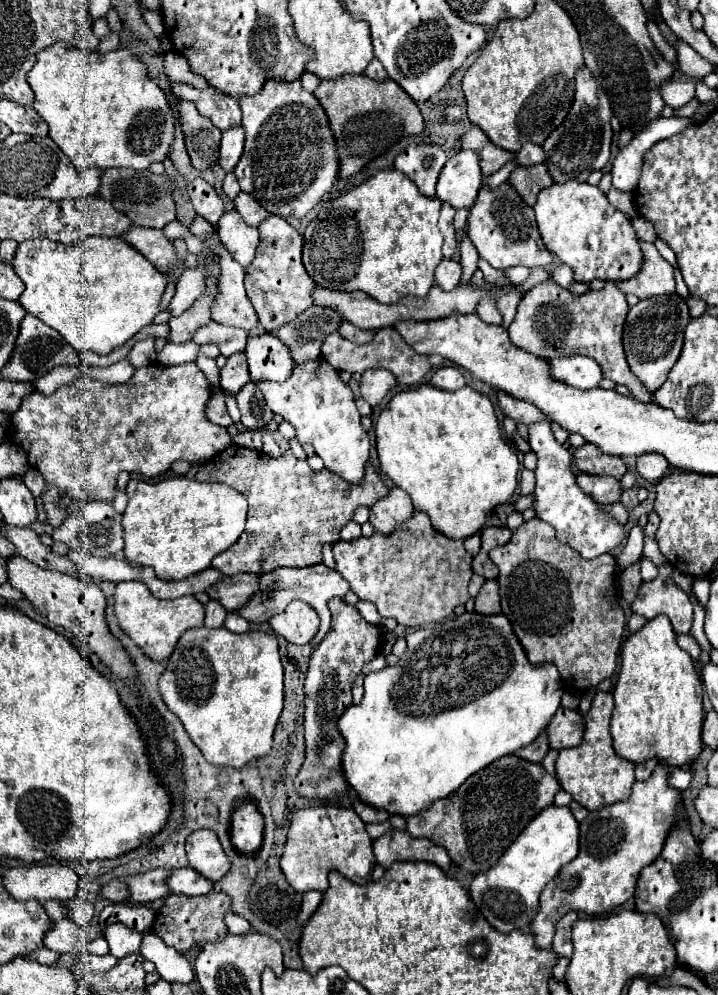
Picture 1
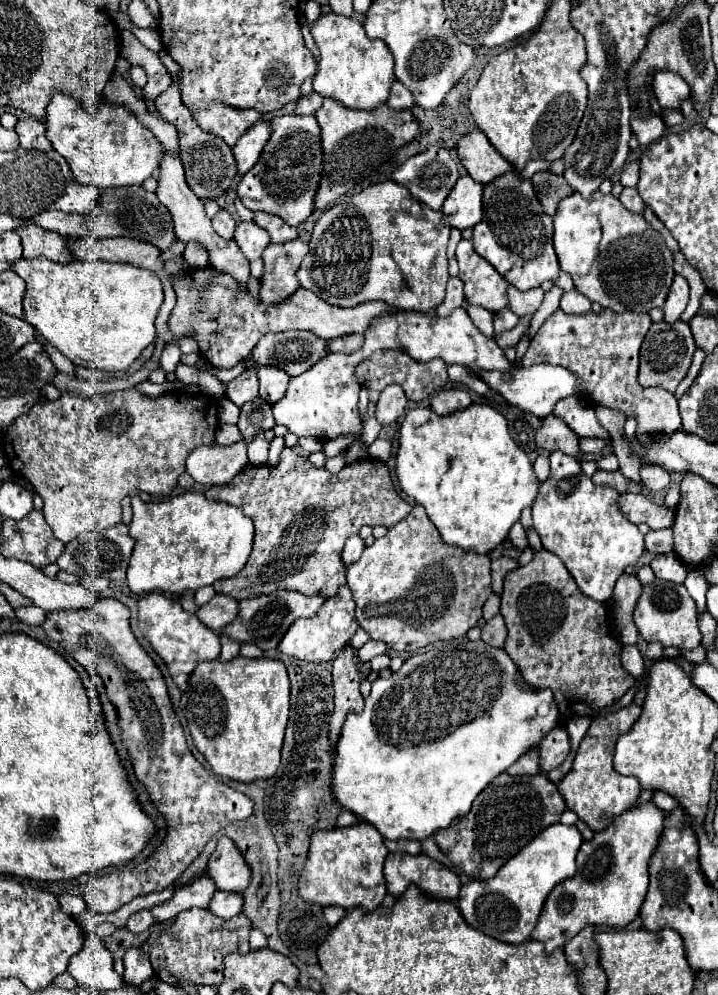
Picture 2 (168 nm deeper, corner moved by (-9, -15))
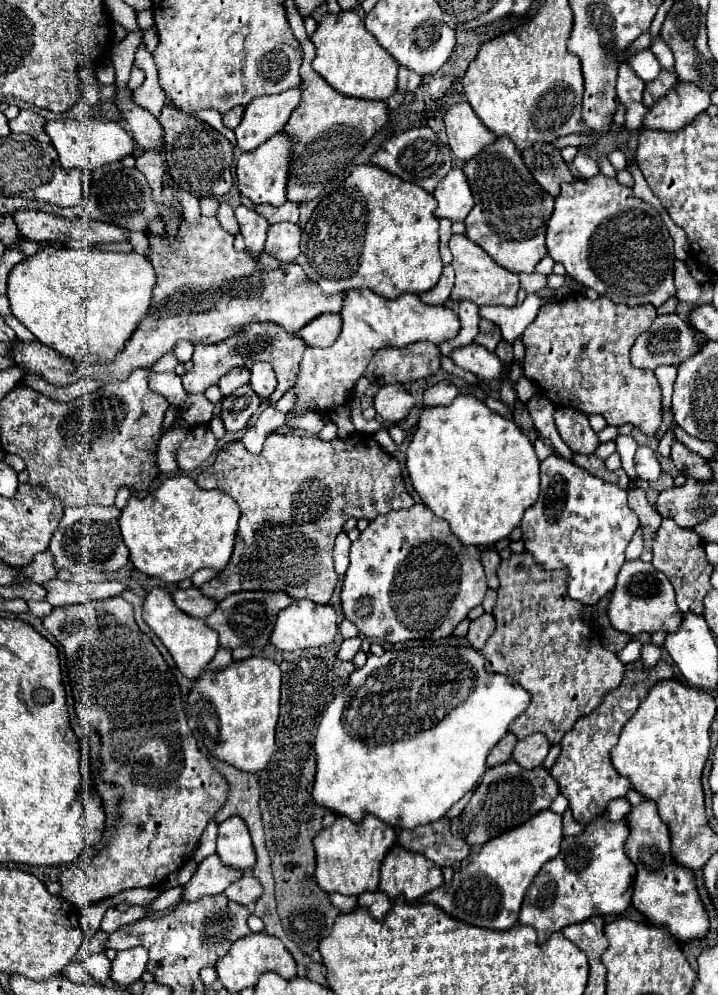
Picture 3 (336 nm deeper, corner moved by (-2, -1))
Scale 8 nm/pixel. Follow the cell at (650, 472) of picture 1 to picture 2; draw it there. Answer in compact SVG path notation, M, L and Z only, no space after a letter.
M645 465L641 467L641 483L647 487L651 493L665 491L669 487L669 471L657 465Z

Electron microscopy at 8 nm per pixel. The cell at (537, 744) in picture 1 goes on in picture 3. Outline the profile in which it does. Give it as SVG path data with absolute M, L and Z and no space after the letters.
M506 733L506 737L502 737L502 741L498 741L498 745L490 751L490 757L488 757L488 767L494 767L494 765L502 765L506 761L510 761L512 757L512 749L516 745L516 737L512 733Z

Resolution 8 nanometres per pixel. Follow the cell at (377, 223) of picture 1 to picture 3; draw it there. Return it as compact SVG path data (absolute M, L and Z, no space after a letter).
M358 165L340 189L324 197L308 219L302 233L302 253L296 263L306 275L322 285L324 293L344 293L352 287L368 287L374 293L396 299L404 293L430 291L440 275L439 219L434 215L436 199L422 187L402 181L376 165Z

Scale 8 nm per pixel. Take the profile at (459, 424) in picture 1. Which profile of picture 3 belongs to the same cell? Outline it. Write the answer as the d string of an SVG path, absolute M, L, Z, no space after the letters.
M460 395L448 407L424 409L406 451L406 469L422 503L450 523L450 529L462 545L476 547L492 545L520 525L522 513L538 499L538 467L540 459L522 429L512 419L490 411L472 395Z

